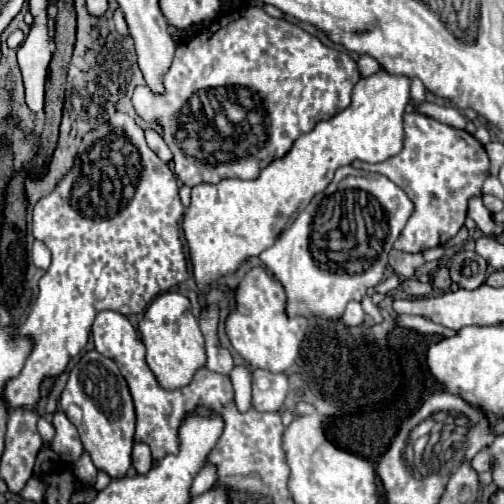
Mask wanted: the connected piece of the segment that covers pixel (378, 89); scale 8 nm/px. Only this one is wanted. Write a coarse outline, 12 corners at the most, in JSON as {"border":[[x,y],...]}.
{"border":[[361,77],[347,109],[255,181],[197,185],[199,289],[269,249],[351,161],[403,149],[411,79]]}

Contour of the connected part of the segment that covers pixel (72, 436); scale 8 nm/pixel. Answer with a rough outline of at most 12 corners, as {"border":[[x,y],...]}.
{"border":[[63,411],[53,415],[51,449],[75,463],[83,453],[75,425]]}

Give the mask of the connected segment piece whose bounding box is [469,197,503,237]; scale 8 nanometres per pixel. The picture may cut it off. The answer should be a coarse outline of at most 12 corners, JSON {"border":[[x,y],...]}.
{"border":[[479,197],[469,203],[469,217],[485,235],[499,237],[503,227],[493,221]]}

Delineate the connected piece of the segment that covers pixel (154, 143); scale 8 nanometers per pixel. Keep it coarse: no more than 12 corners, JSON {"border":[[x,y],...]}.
{"border":[[153,129],[145,131],[149,145],[159,159],[171,163],[169,147]]}

